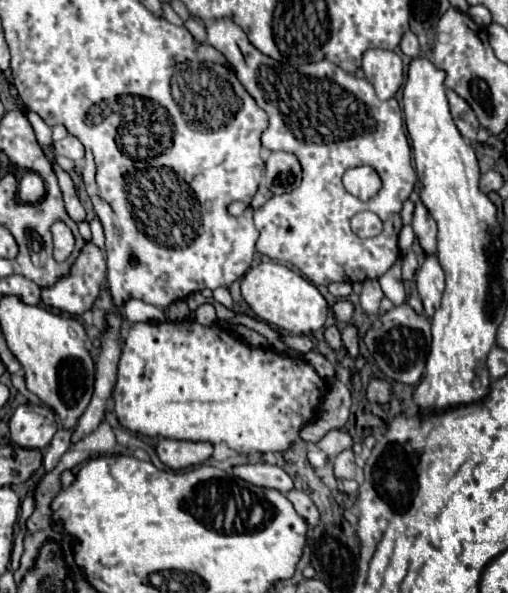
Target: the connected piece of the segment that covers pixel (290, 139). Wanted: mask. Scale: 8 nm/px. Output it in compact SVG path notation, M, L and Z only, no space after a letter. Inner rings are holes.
M230 19L214 21L206 29L208 29L208 43L226 57L226 61L234 67L240 83L254 97L258 107L262 107L270 117L270 123L266 131L262 133L262 147L270 151L292 153L298 157L302 165L302 185L298 189L294 189L288 195L274 195L262 207L254 209L254 225L260 233L256 249L262 255L268 255L270 259L284 261L298 267L302 275L308 277L314 285L328 285L334 281L356 283L356 281L378 279L380 275L384 275L396 263L400 255L400 249L398 249L400 227L396 227L394 221L398 221L402 203L414 191L418 181L416 171L412 167L410 145L404 135L398 101L396 99L380 101L374 93L374 87L366 79L362 77L358 79L352 73L340 71L328 59L322 59L318 63L308 63L302 67L292 67L292 65L282 65L278 61L272 61L270 57L262 55L248 41L246 33ZM356 165L374 167L382 179L382 189L378 191L374 199L366 203L350 195L342 185L344 171ZM358 211L372 211L390 227L384 227L384 231L372 239L360 239L350 229L350 219Z

